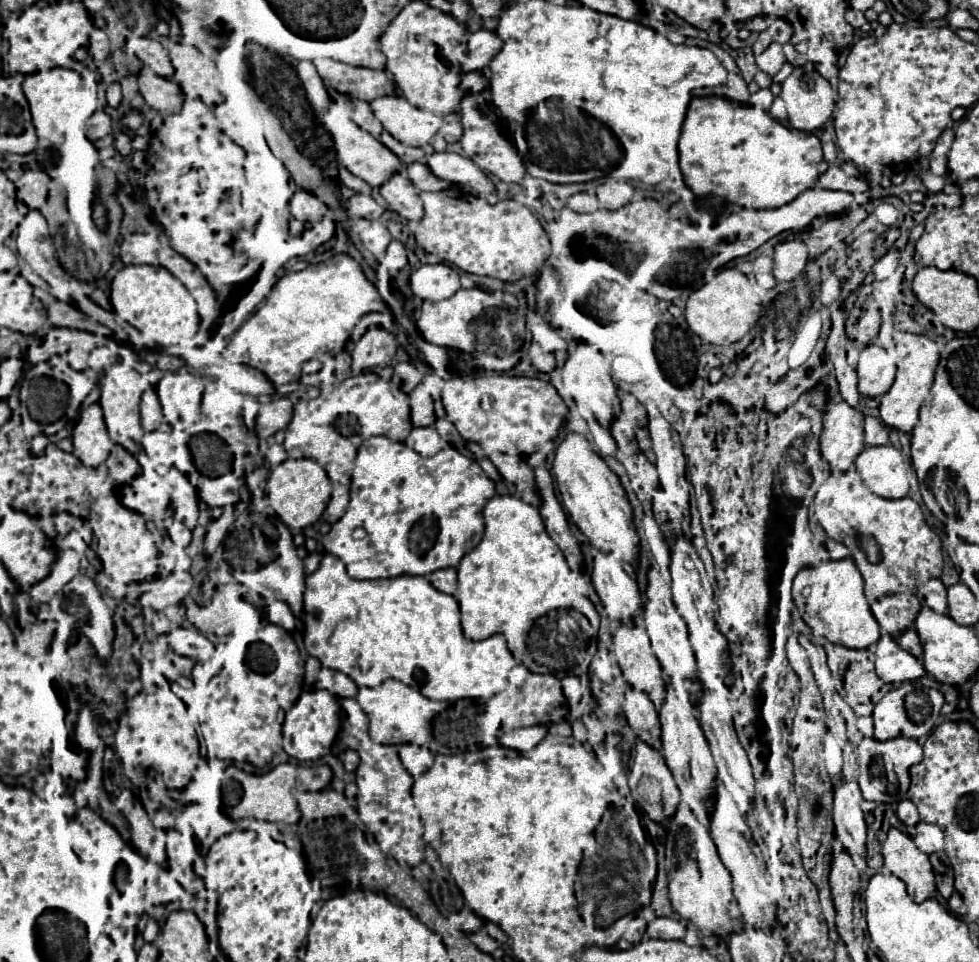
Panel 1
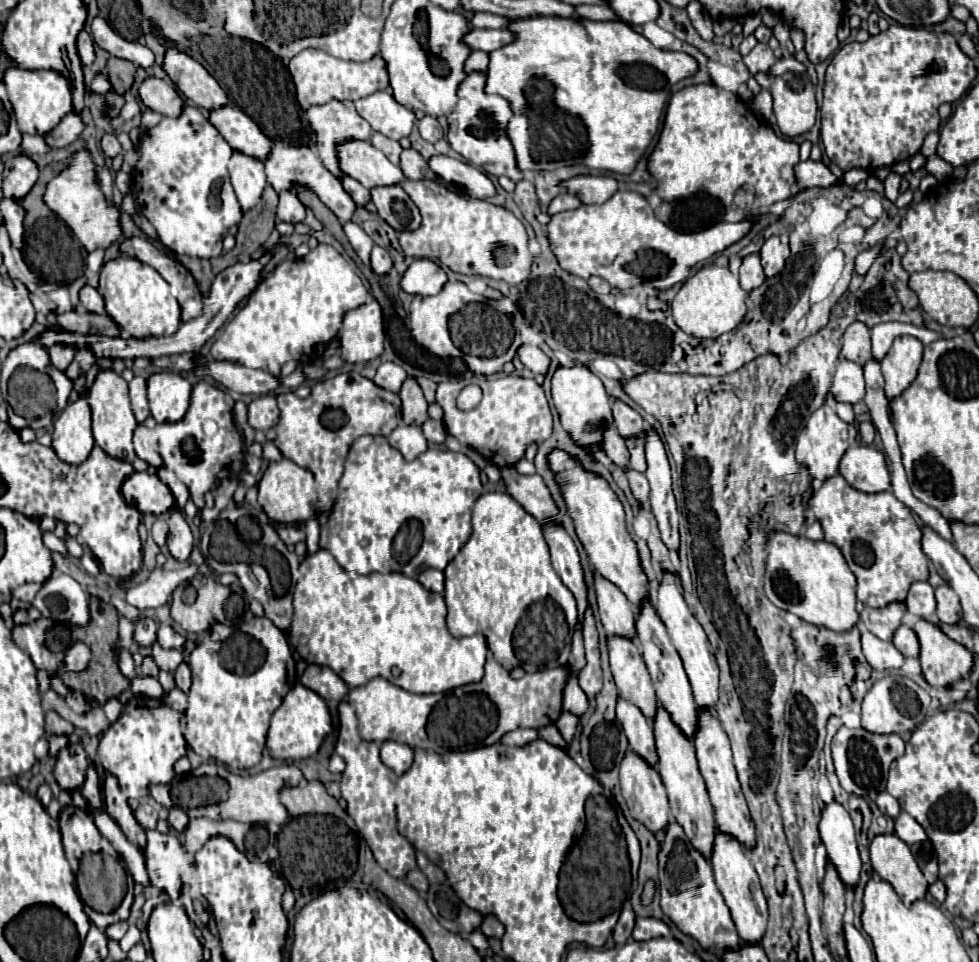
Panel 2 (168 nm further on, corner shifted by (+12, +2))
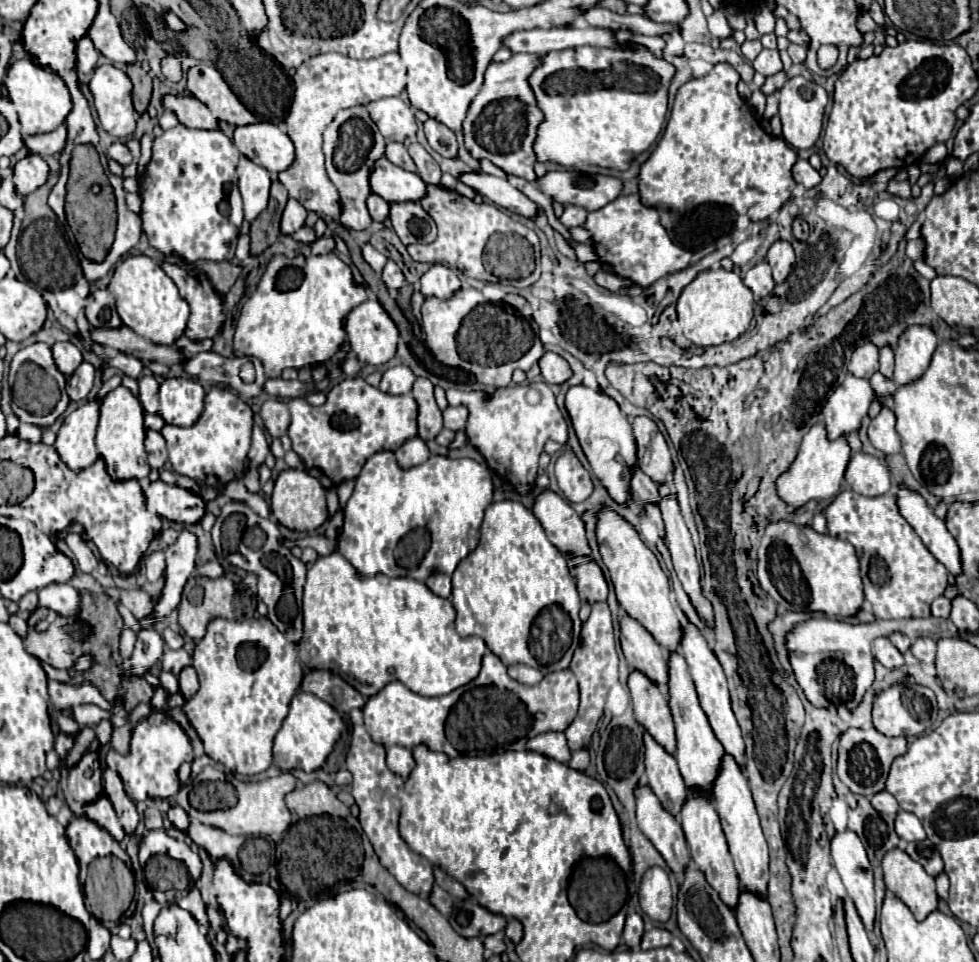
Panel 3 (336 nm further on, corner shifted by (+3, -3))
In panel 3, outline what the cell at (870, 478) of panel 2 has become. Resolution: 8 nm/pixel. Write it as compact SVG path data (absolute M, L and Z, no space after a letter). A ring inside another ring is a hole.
M855 452L851 456L845 480L861 496L881 496L891 488L891 474L887 464L865 452Z

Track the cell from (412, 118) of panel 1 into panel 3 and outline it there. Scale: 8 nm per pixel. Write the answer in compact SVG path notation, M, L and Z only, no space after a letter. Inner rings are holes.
M381 98L367 104L369 116L381 130L385 140L403 142L405 138L415 138L417 120L409 104L401 98Z

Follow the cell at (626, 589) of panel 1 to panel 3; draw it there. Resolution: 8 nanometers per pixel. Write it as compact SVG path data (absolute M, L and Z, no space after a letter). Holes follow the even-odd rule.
M623 614L619 618L621 626L621 650L627 664L645 676L649 676L659 686L667 684L667 650L637 622L635 618Z

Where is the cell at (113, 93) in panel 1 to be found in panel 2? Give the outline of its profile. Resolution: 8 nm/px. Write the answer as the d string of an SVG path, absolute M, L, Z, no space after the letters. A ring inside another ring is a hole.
M98 74L94 79L92 79L92 91L98 95L106 95L108 91L112 91L112 85L108 77L104 74Z

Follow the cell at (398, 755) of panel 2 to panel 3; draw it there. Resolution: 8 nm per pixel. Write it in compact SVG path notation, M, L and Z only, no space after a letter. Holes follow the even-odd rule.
M391 746L387 748L387 766L391 772L399 774L401 778L407 778L415 766L413 752L403 746Z

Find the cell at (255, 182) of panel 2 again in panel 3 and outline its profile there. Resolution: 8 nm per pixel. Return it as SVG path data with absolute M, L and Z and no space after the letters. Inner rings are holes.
M241 158L237 166L237 174L239 174L239 190L245 206L245 220L253 222L267 206L271 176L263 166L251 162L249 158Z

